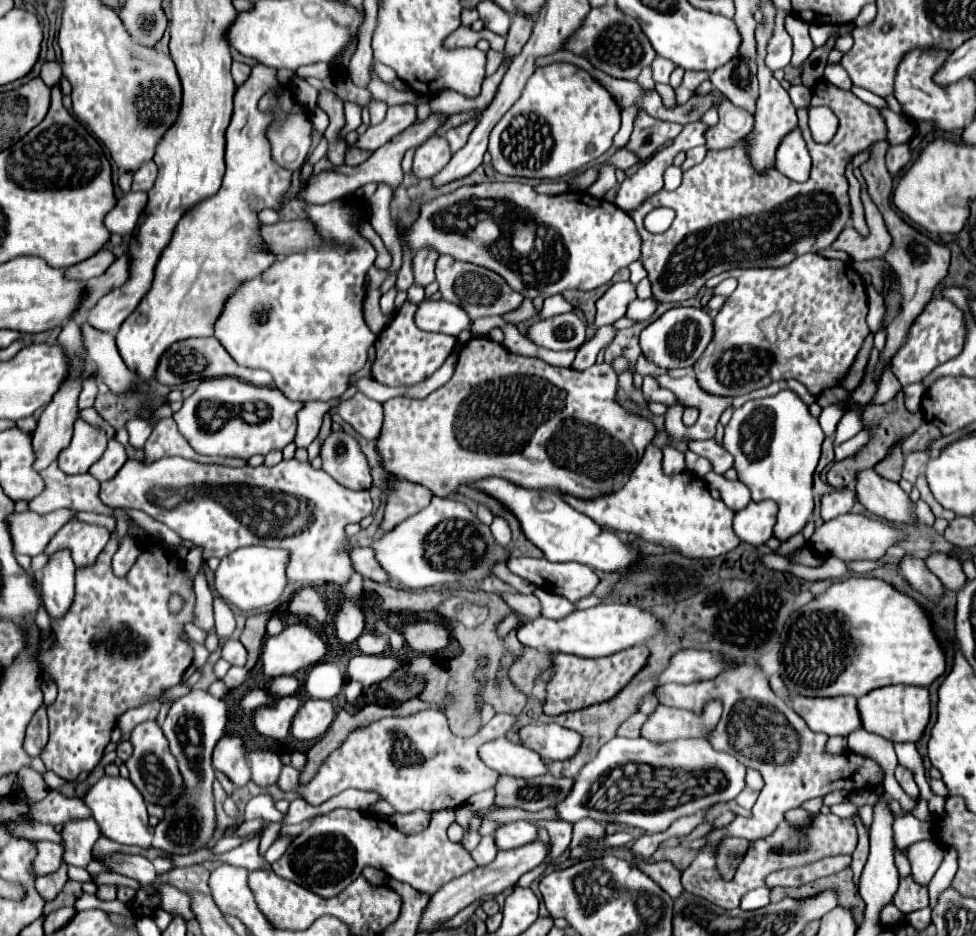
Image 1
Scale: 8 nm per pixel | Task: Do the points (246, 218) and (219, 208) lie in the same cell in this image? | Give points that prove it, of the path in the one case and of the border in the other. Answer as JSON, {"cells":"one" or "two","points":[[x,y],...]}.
{"cells":"one","points":[[239,205]]}

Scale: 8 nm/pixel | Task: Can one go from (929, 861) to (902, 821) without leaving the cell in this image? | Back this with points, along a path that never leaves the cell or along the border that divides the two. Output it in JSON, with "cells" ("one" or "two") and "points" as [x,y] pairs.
{"cells":"two","points":[[904,850],[905,848],[907,848],[907,846],[910,846],[912,843],[932,838]]}

